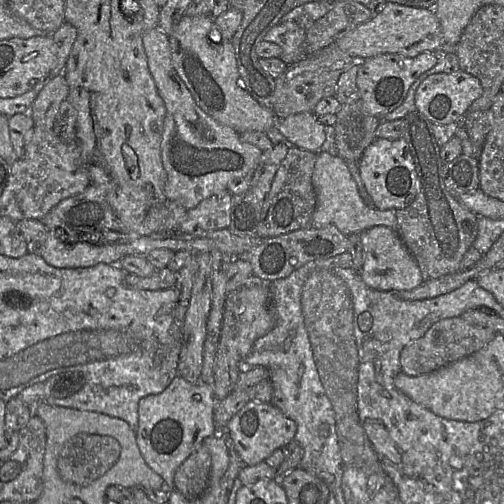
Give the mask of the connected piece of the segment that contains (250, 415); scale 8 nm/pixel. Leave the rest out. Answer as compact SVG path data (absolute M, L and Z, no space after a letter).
M248 401L228 422L227 432L244 465L265 461L276 449L287 446L297 432L296 422L271 402Z

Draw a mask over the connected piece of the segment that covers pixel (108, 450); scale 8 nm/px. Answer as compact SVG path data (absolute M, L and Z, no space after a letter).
M79 433L63 445L57 462L61 479L87 486L105 474L118 460L120 443L112 436Z

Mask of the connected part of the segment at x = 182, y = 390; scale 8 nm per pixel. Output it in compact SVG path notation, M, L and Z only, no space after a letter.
M177 375L170 385L159 394L143 397L138 404L138 427L135 430L136 440L140 452L147 463L163 478L162 489L170 492L174 488L174 475L181 463L200 445L203 440L216 433L214 411L216 398L211 383L190 383L182 376Z

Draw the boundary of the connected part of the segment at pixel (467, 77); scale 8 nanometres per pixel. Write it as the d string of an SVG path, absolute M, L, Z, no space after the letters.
M462 70L450 74L440 72L430 75L419 85L415 93L415 105L417 111L430 122L444 125L460 122L482 93L483 87L477 77Z

